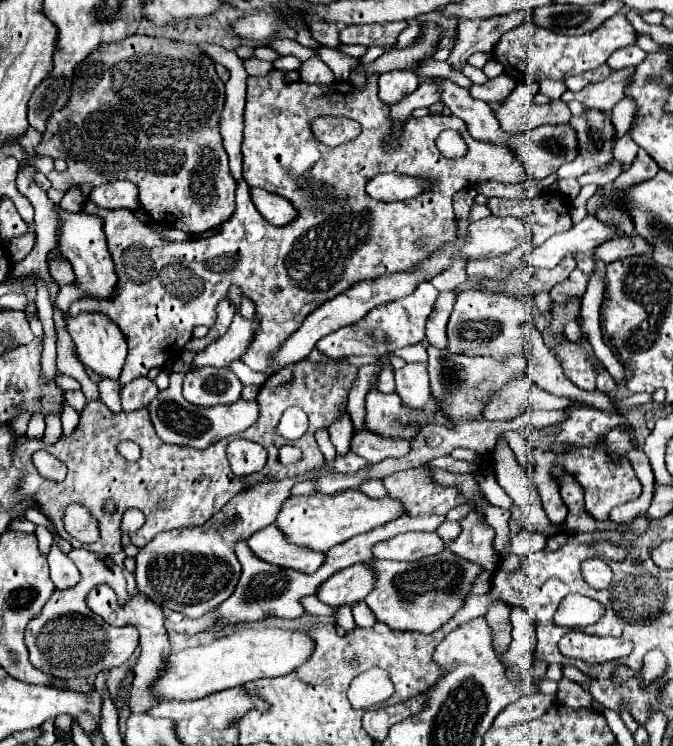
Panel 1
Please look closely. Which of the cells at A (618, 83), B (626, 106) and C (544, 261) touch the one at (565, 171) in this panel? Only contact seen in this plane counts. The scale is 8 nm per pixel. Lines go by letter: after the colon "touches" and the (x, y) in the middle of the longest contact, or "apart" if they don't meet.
A: touches (597, 109)
B: touches (613, 124)
C: apart

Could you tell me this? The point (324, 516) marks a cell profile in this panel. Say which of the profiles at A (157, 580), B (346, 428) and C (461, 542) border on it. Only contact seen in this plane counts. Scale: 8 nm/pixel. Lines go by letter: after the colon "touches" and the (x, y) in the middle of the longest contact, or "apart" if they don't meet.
A: touches (280, 507)
B: apart
C: apart

